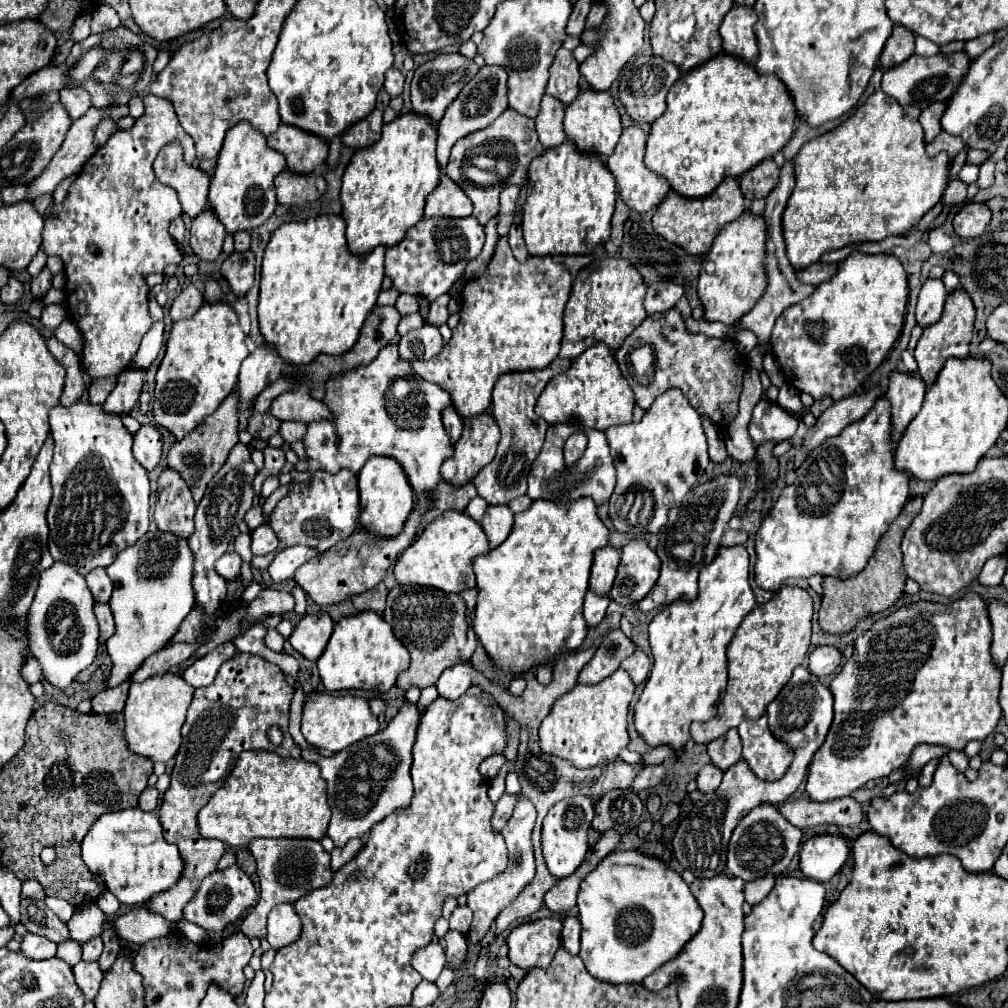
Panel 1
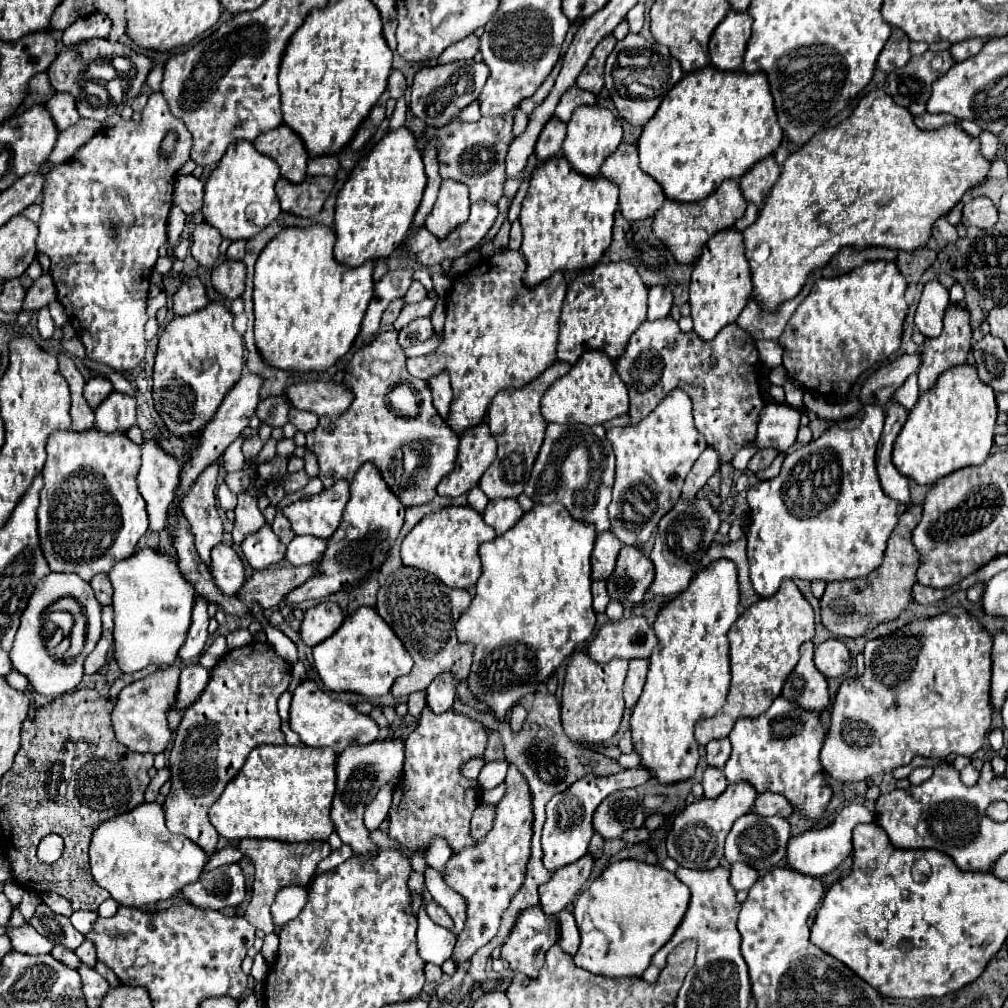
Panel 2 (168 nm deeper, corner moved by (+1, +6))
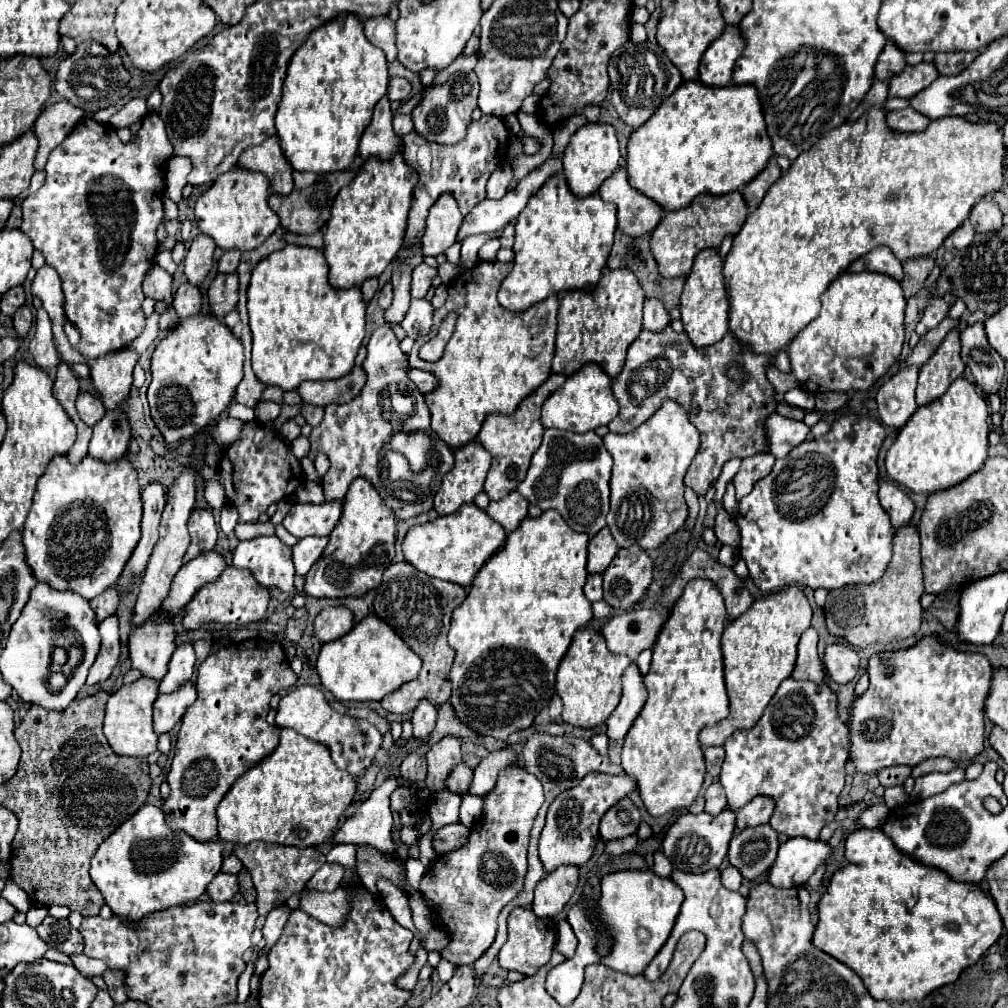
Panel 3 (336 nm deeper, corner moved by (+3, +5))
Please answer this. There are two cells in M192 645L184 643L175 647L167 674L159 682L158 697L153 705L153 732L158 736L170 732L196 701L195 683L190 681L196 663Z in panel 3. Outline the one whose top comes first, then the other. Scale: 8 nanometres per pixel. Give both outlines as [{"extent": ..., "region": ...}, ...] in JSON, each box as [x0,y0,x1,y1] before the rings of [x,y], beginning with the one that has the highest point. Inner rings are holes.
[{"extent":[159,643,196,694],"region":[[[184,643],[175,647],[167,668],[167,674],[159,682],[159,693],[171,694],[189,683],[196,663],[193,644]]]},{"extent":[153,681,196,736],"region":[[[189,681],[179,691],[158,693],[153,705],[153,732],[158,736],[170,732],[183,719],[186,710],[196,701],[195,683]]]}]

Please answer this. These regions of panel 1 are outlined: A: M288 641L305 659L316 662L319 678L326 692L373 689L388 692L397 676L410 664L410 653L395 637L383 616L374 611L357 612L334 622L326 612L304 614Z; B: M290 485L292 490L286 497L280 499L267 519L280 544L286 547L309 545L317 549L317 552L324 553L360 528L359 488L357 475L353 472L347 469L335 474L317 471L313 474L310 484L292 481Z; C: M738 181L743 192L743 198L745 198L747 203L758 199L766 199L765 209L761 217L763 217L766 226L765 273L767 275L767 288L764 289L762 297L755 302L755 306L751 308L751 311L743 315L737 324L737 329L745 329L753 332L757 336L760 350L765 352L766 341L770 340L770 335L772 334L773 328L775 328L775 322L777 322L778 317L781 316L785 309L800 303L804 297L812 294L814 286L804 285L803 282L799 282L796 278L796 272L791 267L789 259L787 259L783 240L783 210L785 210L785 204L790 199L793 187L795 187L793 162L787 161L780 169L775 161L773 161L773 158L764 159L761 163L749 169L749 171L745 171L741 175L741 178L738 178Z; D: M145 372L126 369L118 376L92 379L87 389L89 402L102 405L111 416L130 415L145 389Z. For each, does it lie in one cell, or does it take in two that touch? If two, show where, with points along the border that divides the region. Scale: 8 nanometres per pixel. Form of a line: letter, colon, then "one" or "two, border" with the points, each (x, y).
A: two, border (336, 622), (333, 625), (326, 645), (316, 658), (316, 661)
B: one
C: two, border (780, 169), (778, 182), (766, 198)
D: two, border (117, 376), (115, 385), (102, 406)

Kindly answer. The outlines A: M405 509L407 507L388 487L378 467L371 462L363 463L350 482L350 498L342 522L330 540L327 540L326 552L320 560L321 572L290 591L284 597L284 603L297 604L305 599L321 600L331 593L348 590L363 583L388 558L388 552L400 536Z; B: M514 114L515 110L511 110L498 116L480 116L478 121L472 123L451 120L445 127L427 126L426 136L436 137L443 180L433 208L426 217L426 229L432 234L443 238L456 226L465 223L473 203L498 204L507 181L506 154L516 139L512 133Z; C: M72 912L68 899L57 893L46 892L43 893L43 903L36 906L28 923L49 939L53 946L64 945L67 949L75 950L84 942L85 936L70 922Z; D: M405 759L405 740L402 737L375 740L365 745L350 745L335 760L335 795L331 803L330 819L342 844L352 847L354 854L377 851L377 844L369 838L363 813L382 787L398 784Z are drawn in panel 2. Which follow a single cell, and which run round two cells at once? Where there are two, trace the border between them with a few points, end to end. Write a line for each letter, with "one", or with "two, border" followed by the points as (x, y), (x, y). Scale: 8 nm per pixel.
A: one
B: two, border (443, 180), (445, 178), (452, 178), (462, 182), (467, 187), (471, 203)
C: two, border (43, 903), (50, 906), (56, 912), (68, 917)
D: one

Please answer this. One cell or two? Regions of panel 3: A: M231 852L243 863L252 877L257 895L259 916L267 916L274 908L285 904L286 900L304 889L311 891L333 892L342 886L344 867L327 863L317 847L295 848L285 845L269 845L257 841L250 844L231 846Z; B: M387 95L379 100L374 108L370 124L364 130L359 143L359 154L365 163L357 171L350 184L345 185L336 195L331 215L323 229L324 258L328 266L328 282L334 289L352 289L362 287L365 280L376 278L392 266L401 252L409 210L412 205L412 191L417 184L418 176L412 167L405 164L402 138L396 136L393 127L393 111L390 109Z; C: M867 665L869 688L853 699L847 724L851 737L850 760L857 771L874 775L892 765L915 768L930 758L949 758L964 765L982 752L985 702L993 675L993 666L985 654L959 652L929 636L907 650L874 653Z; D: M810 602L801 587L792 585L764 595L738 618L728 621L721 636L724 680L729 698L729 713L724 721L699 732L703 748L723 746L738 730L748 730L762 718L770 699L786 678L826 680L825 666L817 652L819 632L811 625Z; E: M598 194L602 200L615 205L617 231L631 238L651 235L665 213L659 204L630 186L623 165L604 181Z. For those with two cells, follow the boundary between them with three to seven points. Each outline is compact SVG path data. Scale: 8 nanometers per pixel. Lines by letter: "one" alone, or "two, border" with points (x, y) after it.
A: two, border (326, 862), (311, 876), (305, 885), (306, 888)
B: two, border (402, 153), (397, 153), (388, 161), (376, 157), (370, 157), (365, 161)
C: one
D: two, border (810, 624), (797, 642), (796, 658), (791, 676)
E: one

